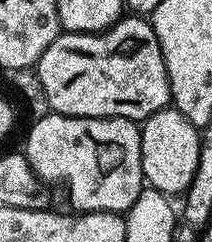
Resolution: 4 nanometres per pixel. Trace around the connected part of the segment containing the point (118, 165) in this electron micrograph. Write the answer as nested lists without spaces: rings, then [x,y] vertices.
[[[51,111],[31,126],[28,141],[22,145],[24,155],[39,180],[49,185],[61,184],[68,191],[68,200],[75,211],[125,214],[138,201],[146,181],[142,174],[141,125],[137,121],[117,116],[63,116],[61,112]]]

